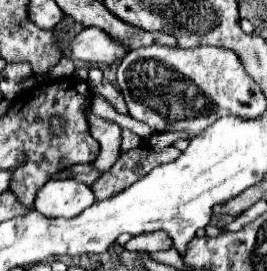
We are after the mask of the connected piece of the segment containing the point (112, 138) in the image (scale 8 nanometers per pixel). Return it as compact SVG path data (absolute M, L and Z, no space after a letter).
M88 110L88 120L90 120L92 136L100 142L100 154L98 154L96 162L94 162L94 168L104 174L120 158L122 130L116 124L110 124L110 122L106 122L102 118L96 118L90 110Z

